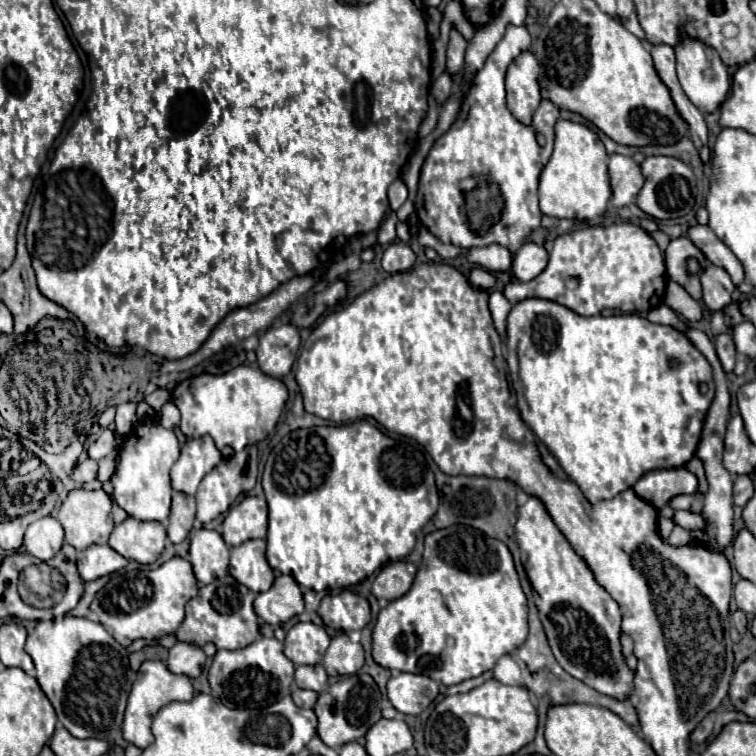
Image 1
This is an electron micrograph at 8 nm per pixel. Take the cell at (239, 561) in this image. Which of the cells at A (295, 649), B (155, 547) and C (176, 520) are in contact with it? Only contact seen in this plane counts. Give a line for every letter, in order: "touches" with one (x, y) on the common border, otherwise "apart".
A: apart
B: apart
C: apart

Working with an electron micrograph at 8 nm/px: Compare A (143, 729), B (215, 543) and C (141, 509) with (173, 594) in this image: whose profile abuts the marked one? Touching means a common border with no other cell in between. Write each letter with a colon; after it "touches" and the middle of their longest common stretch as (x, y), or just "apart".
A: apart
B: touches (192, 569)
C: apart

